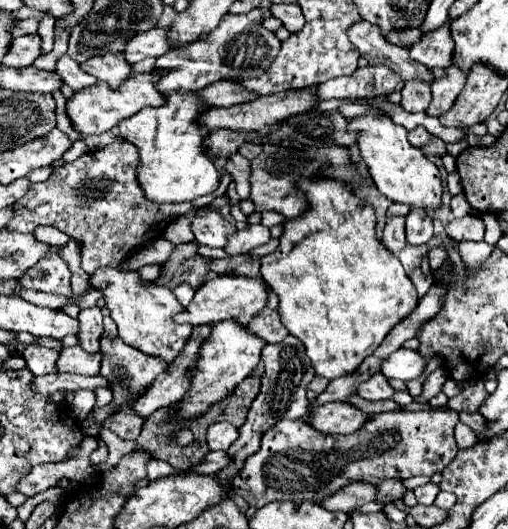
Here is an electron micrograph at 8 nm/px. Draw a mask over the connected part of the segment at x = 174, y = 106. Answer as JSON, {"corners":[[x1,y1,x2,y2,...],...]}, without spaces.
{"corners":[[169,93,165,105,141,109,119,123,123,139,131,141,139,149,141,163,137,179,151,201,193,201,201,195,213,193,219,187,221,175,203,143,211,129,199,125,199,115,207,109,209,105,199,101,195,93]]}

